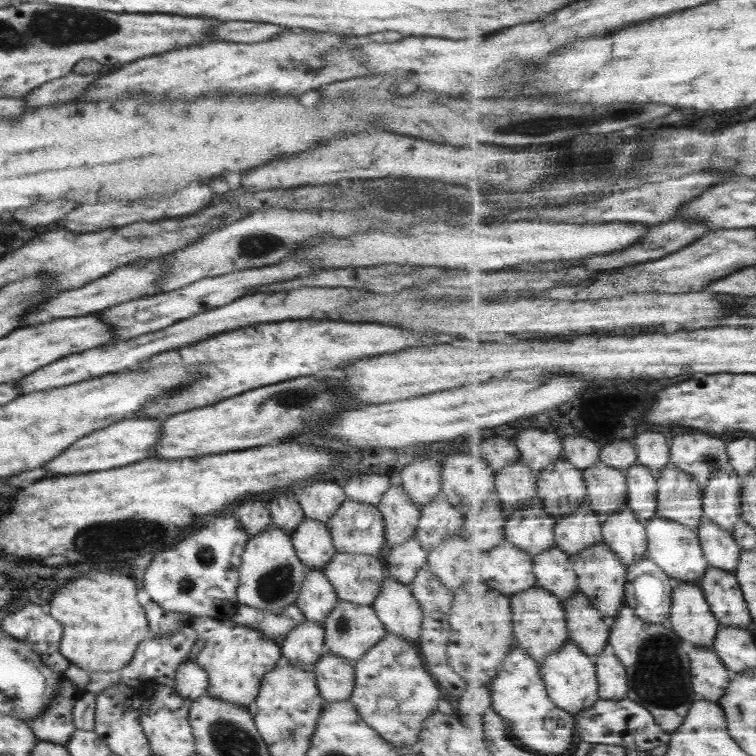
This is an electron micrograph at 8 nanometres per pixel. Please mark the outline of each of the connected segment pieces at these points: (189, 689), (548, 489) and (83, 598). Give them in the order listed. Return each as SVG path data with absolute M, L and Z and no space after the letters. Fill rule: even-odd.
M189 659L177 668L174 687L182 698L196 700L208 691L208 685L208 673L194 660Z
M561 458L539 471L538 475L539 496L546 502L547 510L555 515L557 522L572 516L589 500L585 470L567 458Z
M96 570L68 580L54 594L50 614L63 628L60 654L88 673L124 668L150 631L145 608L136 600L134 580L116 570Z

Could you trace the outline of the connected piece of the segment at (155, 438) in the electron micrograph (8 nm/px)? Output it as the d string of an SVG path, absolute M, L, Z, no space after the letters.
M125 419L112 426L98 430L90 436L84 436L76 440L70 448L66 448L58 458L52 458L52 462L46 462L44 468L48 468L50 476L58 474L80 474L80 472L96 472L96 470L110 470L118 466L132 465L132 462L140 462L151 456L161 439L161 427L159 419Z

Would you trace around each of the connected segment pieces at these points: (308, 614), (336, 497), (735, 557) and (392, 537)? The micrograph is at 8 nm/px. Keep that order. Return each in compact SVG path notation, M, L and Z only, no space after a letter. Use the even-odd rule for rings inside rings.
M322 570L305 571L301 591L295 602L305 620L323 624L339 600Z
M322 478L322 482L309 482L309 485L296 497L305 518L326 523L344 502L346 496L343 487L338 483L324 482L324 480L330 479Z
M709 519L703 521L699 531L703 549L712 566L736 572L740 566L743 547L735 534Z
M401 484L392 485L376 507L383 516L385 549L402 544L415 534L421 512Z

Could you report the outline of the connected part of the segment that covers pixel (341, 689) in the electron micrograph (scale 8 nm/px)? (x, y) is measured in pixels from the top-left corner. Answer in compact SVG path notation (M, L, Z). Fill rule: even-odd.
M332 654L321 655L313 668L320 696L325 704L349 700L355 687L355 668L352 661Z

